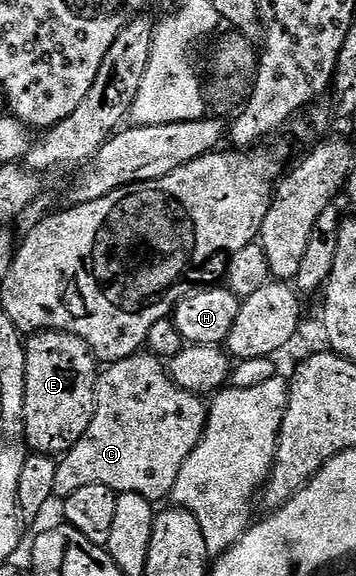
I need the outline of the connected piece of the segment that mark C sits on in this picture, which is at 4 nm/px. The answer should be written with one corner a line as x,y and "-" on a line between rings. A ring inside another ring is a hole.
140,352
120,362
112,362
99,375
95,389
95,415
87,434
68,454
58,459
55,493
60,499
69,497
85,484
105,484
116,495
145,496
153,504
170,499
181,472
181,464
189,460
189,452
197,448
207,427
209,406
200,395
185,392
172,380
168,367
150,352

